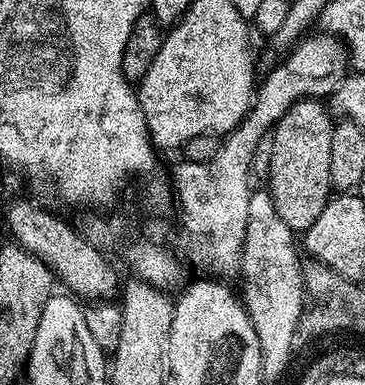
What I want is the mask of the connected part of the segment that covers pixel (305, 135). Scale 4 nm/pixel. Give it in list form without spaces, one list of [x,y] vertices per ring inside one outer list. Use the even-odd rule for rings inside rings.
[[[300,98],[282,116],[271,131],[273,147],[269,150],[269,183],[267,189],[275,204],[275,212],[287,223],[287,228],[304,232],[315,224],[315,219],[327,208],[333,190],[331,180],[331,136],[335,125],[334,115],[324,101],[316,98]]]

